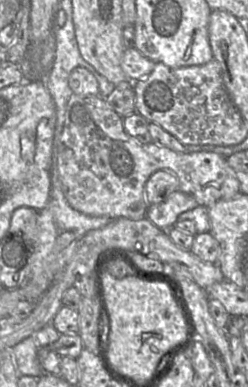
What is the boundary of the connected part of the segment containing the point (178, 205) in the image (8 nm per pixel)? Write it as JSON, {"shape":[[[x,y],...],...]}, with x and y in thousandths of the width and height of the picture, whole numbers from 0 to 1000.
{"shape":[[[710,491],[661,519],[601,532],[589,561],[629,587],[681,592],[718,574],[726,553],[794,532],[802,527],[774,504]]]}

